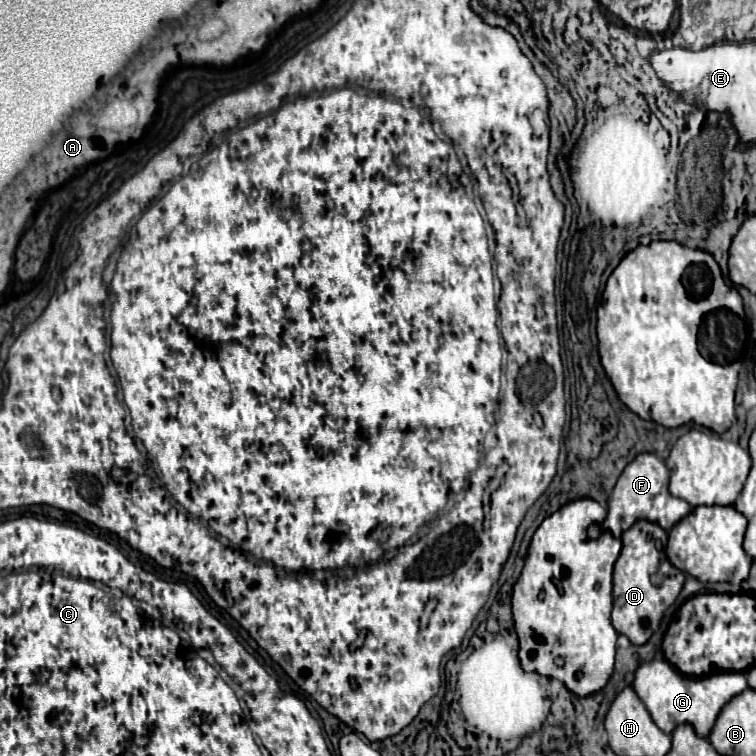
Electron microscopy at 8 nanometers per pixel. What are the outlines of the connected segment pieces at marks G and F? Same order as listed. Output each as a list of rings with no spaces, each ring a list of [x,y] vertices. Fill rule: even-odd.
[[[652,660],[652,662],[642,664],[636,670],[632,688],[638,694],[638,698],[644,702],[646,710],[650,712],[652,720],[662,732],[672,734],[678,724],[692,724],[696,734],[706,738],[722,706],[728,700],[732,700],[732,696],[738,696],[740,692],[744,692],[748,684],[742,672],[722,672],[722,674],[714,674],[706,678],[684,678],[666,660]]]
[[[638,454],[620,474],[610,498],[608,508],[620,508],[620,526],[622,530],[628,530],[636,520],[652,520],[654,524],[660,524],[666,532],[680,522],[692,506],[680,498],[674,498],[668,492],[668,468],[656,454]]]

